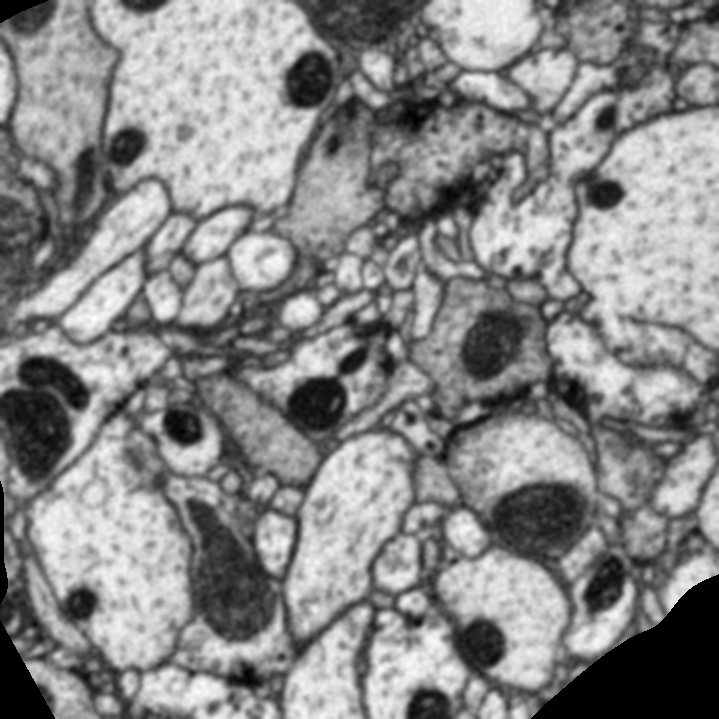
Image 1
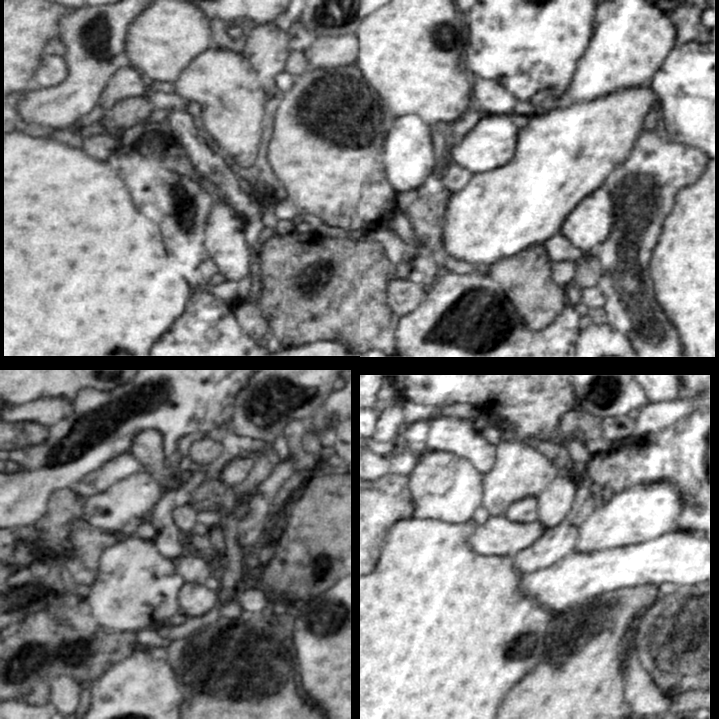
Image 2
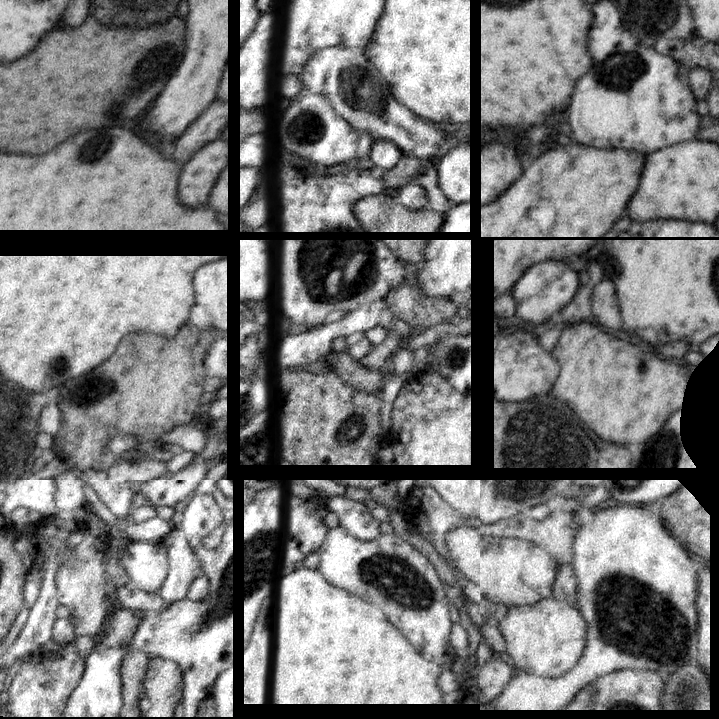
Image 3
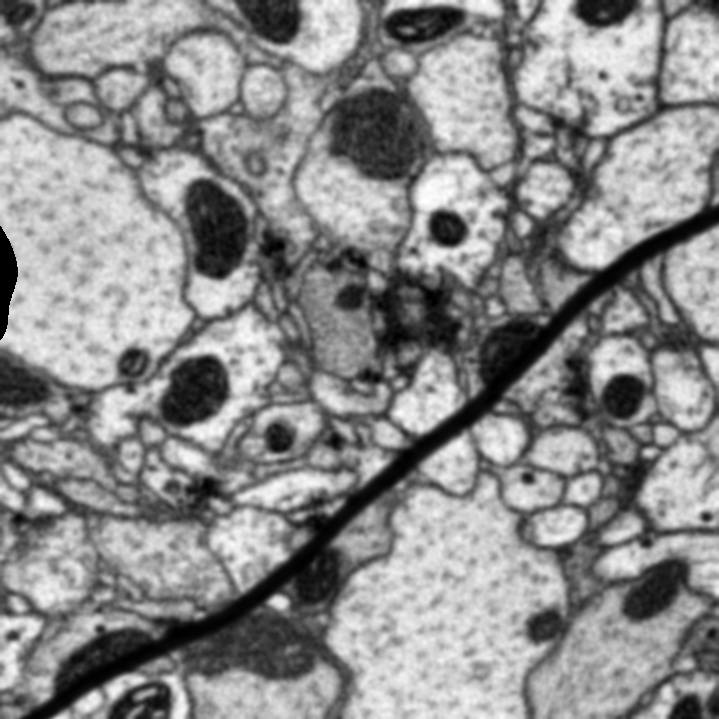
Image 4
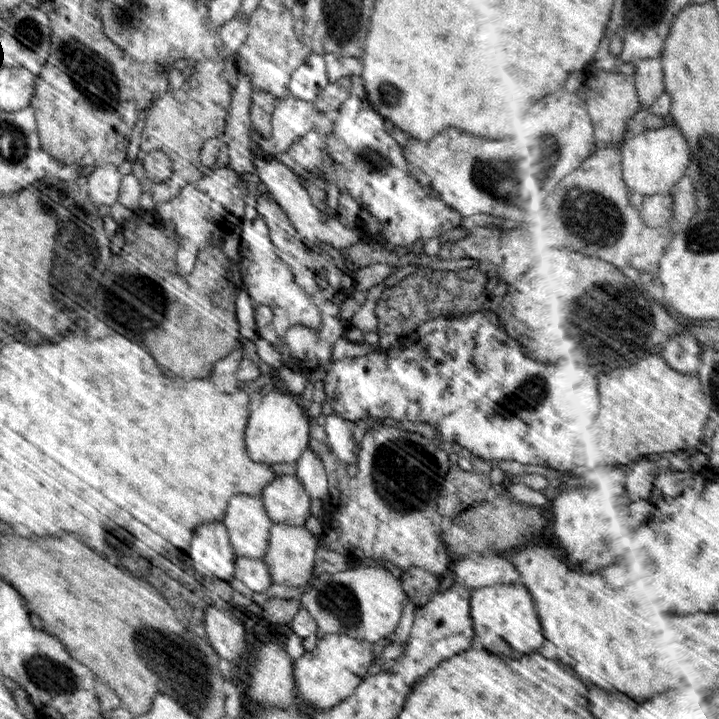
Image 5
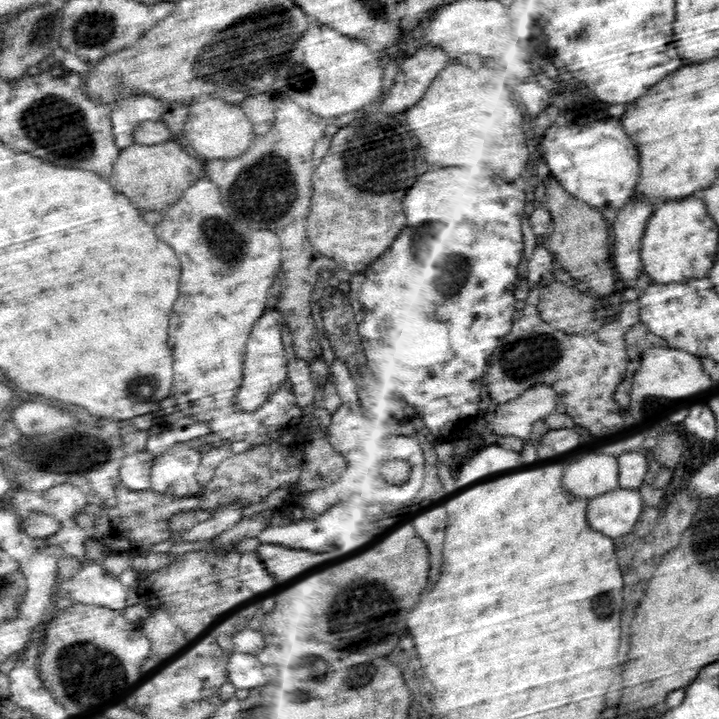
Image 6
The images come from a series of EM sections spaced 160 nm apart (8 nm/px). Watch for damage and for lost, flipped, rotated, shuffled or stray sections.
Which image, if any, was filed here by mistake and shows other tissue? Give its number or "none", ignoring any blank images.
none

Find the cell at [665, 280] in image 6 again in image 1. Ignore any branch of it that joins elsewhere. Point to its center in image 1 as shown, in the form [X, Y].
[274, 534]

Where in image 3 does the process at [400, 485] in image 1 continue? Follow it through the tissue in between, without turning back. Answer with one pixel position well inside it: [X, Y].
[565, 199]

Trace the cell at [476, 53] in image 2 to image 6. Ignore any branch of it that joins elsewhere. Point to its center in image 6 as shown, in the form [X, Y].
[609, 0]

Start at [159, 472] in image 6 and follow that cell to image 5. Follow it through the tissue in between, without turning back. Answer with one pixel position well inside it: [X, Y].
[292, 118]

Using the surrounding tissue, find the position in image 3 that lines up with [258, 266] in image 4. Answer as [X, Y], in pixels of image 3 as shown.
[372, 531]

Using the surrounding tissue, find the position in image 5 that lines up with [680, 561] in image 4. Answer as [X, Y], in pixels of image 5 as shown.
[180, 664]

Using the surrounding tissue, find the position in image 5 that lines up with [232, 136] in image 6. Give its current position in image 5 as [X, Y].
[641, 180]

